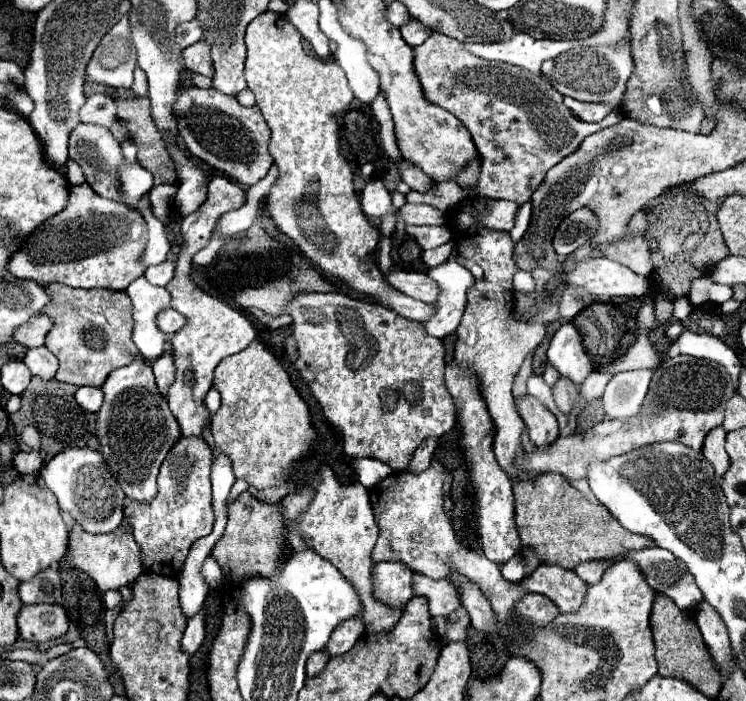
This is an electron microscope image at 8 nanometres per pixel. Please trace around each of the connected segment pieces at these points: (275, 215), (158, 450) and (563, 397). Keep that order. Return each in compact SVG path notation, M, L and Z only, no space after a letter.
M267 10L249 22L245 46L245 80L271 128L269 152L279 166L279 178L267 194L271 218L319 270L349 282L357 292L377 296L385 308L391 308L399 316L419 322L427 320L435 312L435 304L423 304L391 290L373 262L377 228L363 216L353 190L351 166L341 156L339 145L337 116L353 100L347 76L333 58L321 60L307 56L299 30L277 12Z
M135 360L135 364L117 368L107 376L101 390L105 392L105 402L97 412L97 438L105 462L131 500L149 504L157 496L159 466L181 436L179 424L167 400L159 394L147 360Z
M559 378L557 384L553 386L553 396L555 396L555 402L557 402L559 410L563 414L569 414L571 408L573 408L573 402L577 398L577 386L571 384L571 380Z

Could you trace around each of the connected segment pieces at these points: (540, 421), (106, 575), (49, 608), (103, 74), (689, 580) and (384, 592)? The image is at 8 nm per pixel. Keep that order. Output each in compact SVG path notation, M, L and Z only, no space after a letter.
M525 394L515 400L515 406L517 406L517 412L523 418L523 422L529 430L529 438L535 446L541 448L541 446L547 446L557 440L557 436L559 436L557 420L537 398Z
M123 518L119 528L109 534L89 534L79 528L79 524L73 524L69 532L69 548L63 556L63 562L59 562L59 570L67 568L67 564L91 576L91 580L95 580L101 592L119 590L125 584L133 584L143 574L143 562L139 560L139 544L135 544L131 528L127 528L127 518Z
M23 604L17 616L19 636L31 642L59 638L69 628L69 618L59 604Z
M125 14L99 42L85 70L89 82L107 84L113 88L129 88L137 66L137 52L131 44L129 14Z
M655 546L625 552L625 558L635 560L655 592L669 596L679 608L691 610L703 600L703 592L699 592L693 576L671 552Z
M379 562L371 570L375 598L389 608L403 608L411 598L411 576L413 572L401 562Z

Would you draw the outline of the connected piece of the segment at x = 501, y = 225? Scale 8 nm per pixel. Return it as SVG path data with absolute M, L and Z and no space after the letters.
M491 200L489 206L483 210L483 214L479 216L479 222L487 228L509 232L513 228L513 220L515 220L517 210L519 210L519 206L515 206L507 200Z

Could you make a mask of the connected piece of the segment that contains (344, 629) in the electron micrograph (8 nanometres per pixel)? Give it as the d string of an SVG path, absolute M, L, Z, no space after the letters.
M349 618L345 622L341 622L335 632L331 634L331 640L327 644L327 650L331 656L339 656L345 654L355 642L357 638L365 632L365 624L361 618Z

